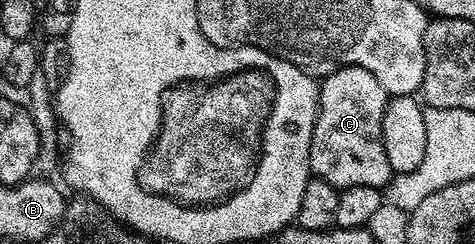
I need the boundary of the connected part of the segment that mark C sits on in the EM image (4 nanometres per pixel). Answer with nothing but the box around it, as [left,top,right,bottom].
[309,65,394,191]

